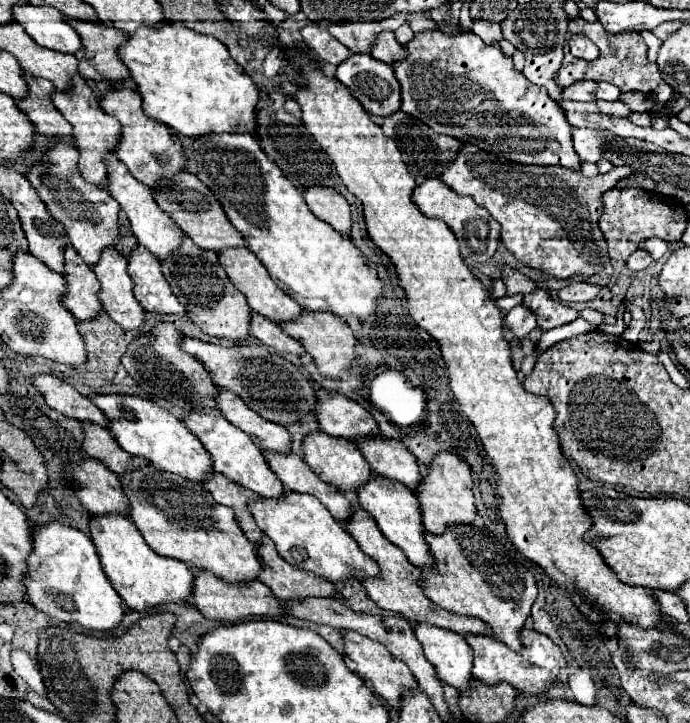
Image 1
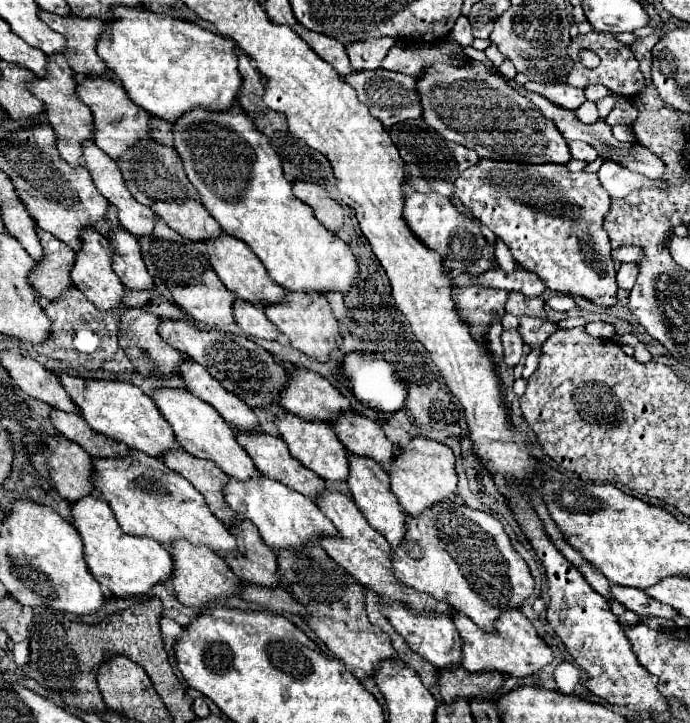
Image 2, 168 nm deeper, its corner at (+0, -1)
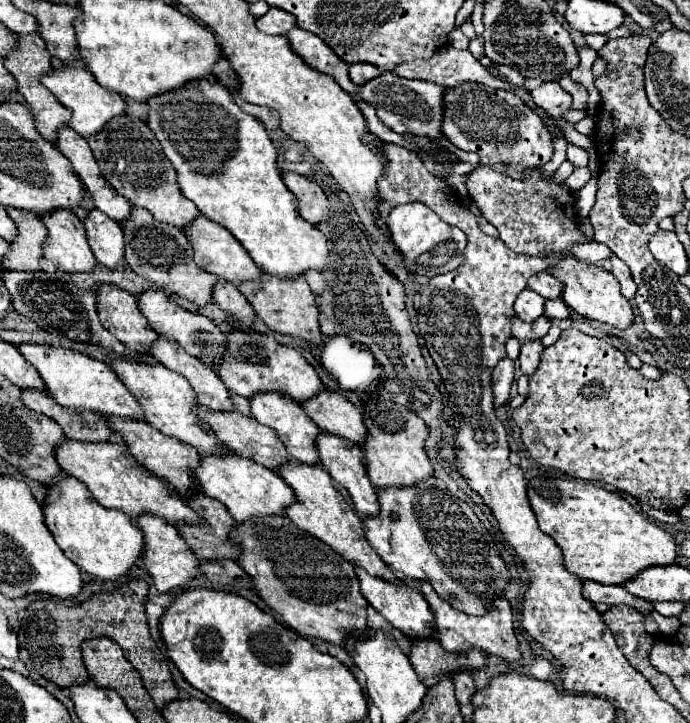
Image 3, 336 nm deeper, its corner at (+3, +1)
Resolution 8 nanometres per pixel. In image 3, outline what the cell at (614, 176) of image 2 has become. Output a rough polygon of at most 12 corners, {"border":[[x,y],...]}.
{"border":[[593,175],[587,185],[575,193],[575,213],[585,219],[595,203]]}

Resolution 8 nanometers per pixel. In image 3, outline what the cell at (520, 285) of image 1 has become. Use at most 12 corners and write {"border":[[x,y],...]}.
{"border":[[513,317],[513,335],[519,343],[545,337],[551,323],[539,317],[535,323]]}

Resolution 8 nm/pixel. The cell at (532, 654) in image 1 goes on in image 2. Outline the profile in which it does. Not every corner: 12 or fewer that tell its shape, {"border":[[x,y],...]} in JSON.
{"border":[[518,611],[496,633],[452,615],[470,673],[528,677],[554,661],[552,647]]}

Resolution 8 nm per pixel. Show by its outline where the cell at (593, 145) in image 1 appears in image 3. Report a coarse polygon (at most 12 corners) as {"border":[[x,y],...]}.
{"border":[[567,147],[567,161],[575,167],[587,167],[589,157],[585,149]]}

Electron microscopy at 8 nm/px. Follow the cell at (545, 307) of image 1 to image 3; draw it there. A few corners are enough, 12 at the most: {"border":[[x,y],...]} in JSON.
{"border":[[541,341],[521,345],[519,367],[533,375],[543,353]]}

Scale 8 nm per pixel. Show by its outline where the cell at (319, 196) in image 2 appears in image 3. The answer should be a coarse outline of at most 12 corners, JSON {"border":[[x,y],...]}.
{"border":[[299,173],[283,183],[299,201],[299,213],[319,223],[329,213],[323,189]]}

